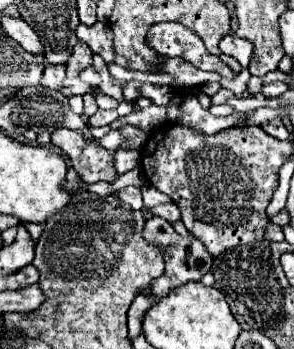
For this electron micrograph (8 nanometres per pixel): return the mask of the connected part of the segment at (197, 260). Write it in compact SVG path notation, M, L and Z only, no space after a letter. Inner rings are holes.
M158 216L150 218L146 222L146 228L144 228L144 238L150 244L158 246L160 252L162 252L162 256L164 256L164 260L166 260L164 274L160 278L152 280L150 286L146 286L144 290L140 290L140 294L148 296L148 298L152 296L154 300L160 300L160 298L164 298L170 292L170 288L176 288L176 286L192 282L192 280L200 280L212 268L212 258L208 258L208 252L206 252L204 244L200 244L194 236L180 236L180 234L176 234L176 230L172 228L172 224L166 222L164 218L158 218Z

